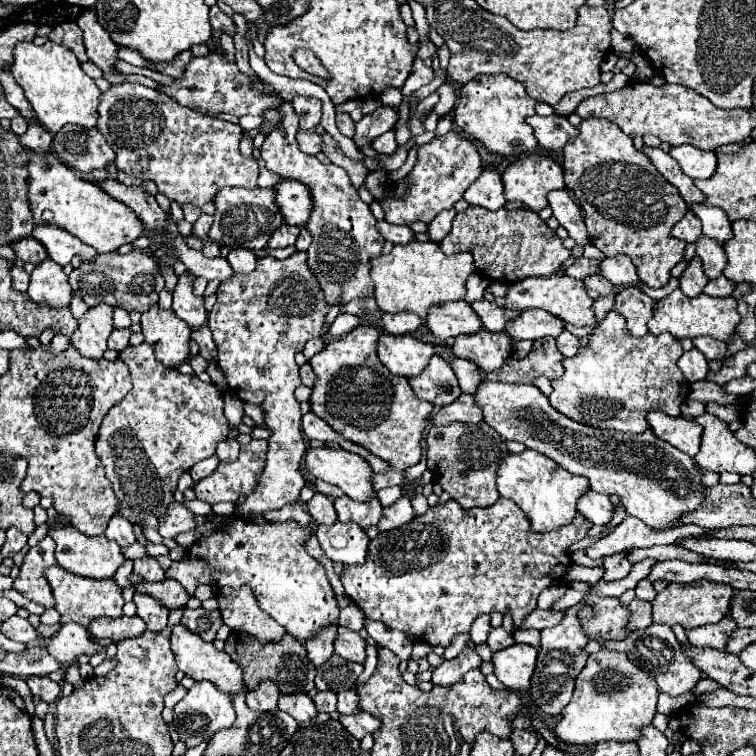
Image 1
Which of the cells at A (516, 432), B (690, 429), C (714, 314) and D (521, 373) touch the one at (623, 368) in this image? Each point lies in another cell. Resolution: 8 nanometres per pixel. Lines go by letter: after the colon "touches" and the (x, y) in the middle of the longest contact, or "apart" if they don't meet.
A: touches (591, 425)
B: touches (661, 411)
C: touches (664, 332)
D: touches (563, 370)

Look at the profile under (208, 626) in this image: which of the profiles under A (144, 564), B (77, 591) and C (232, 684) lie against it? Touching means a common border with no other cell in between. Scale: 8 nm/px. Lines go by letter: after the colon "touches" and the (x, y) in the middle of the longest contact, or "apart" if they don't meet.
A: apart
B: apart
C: touches (195, 633)

